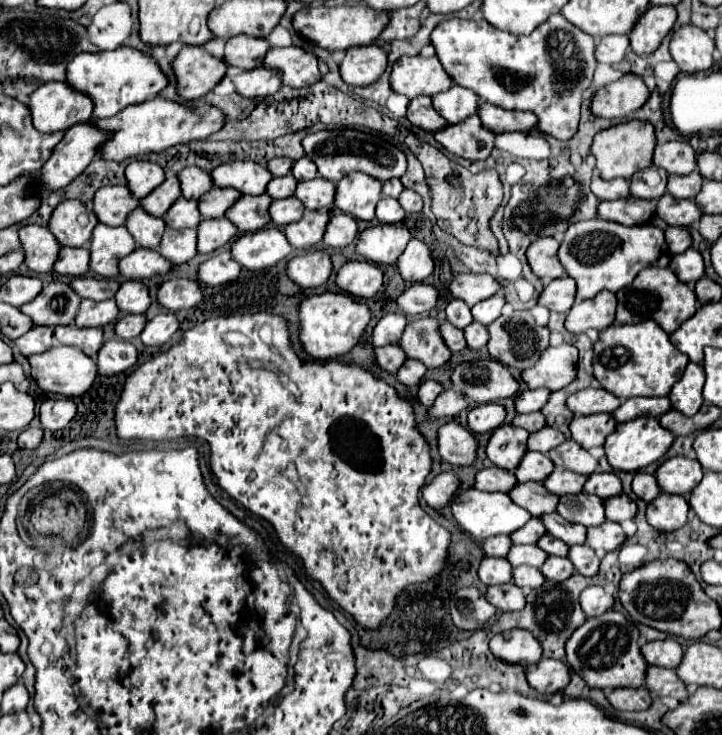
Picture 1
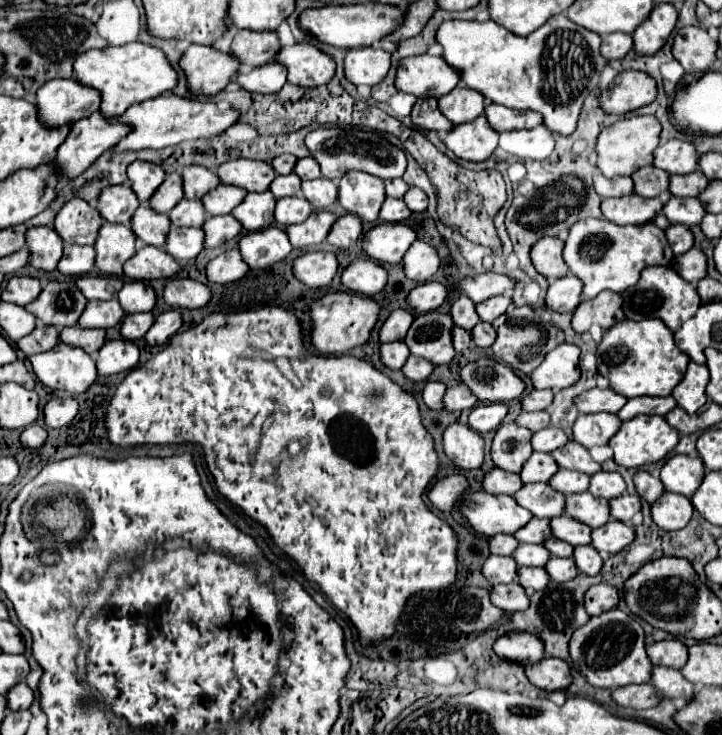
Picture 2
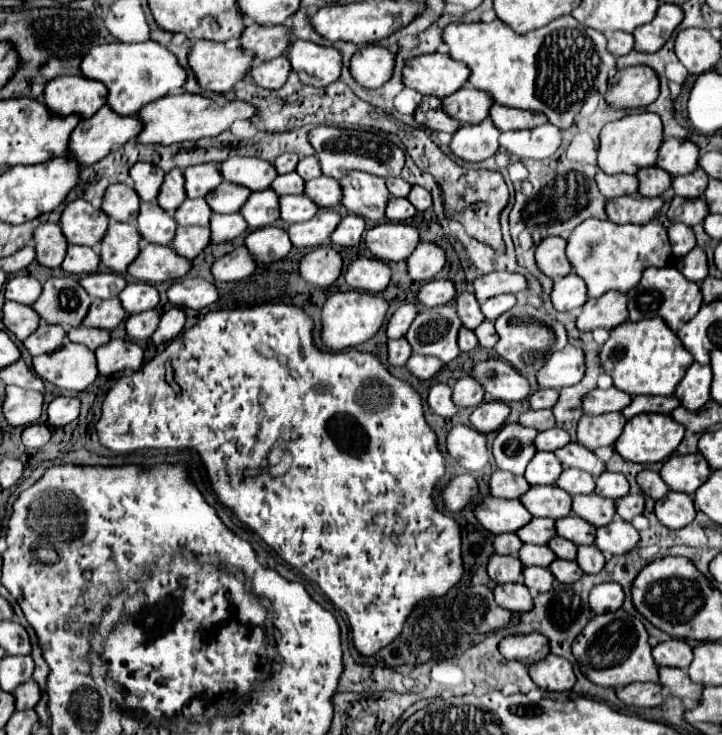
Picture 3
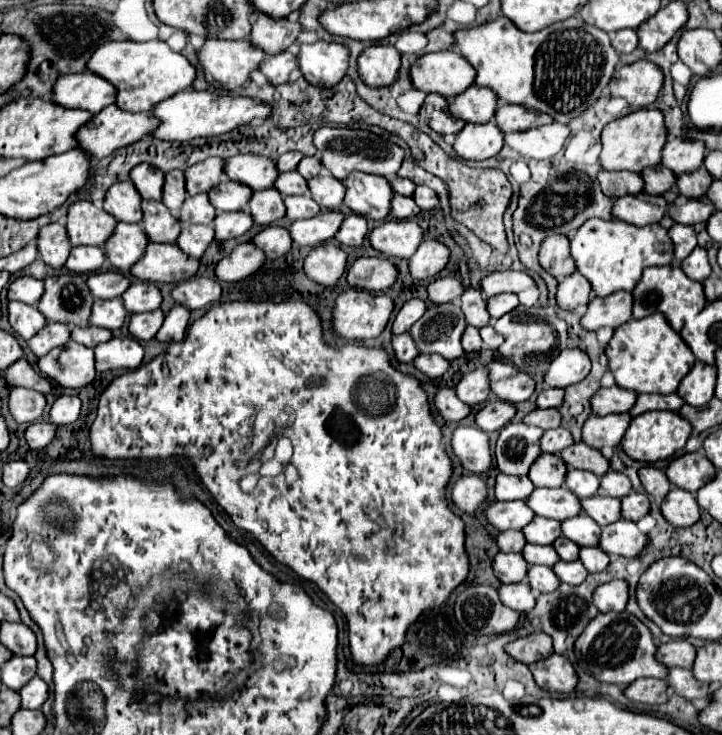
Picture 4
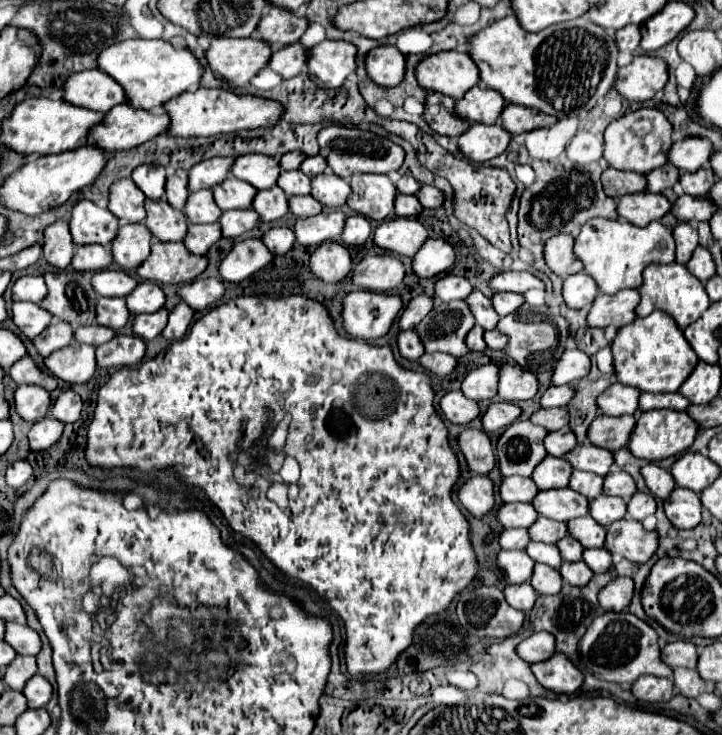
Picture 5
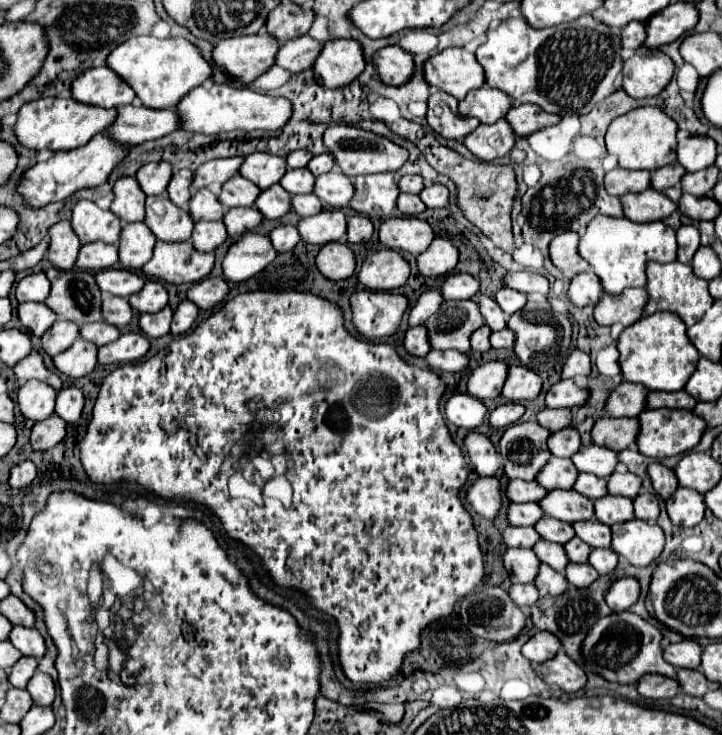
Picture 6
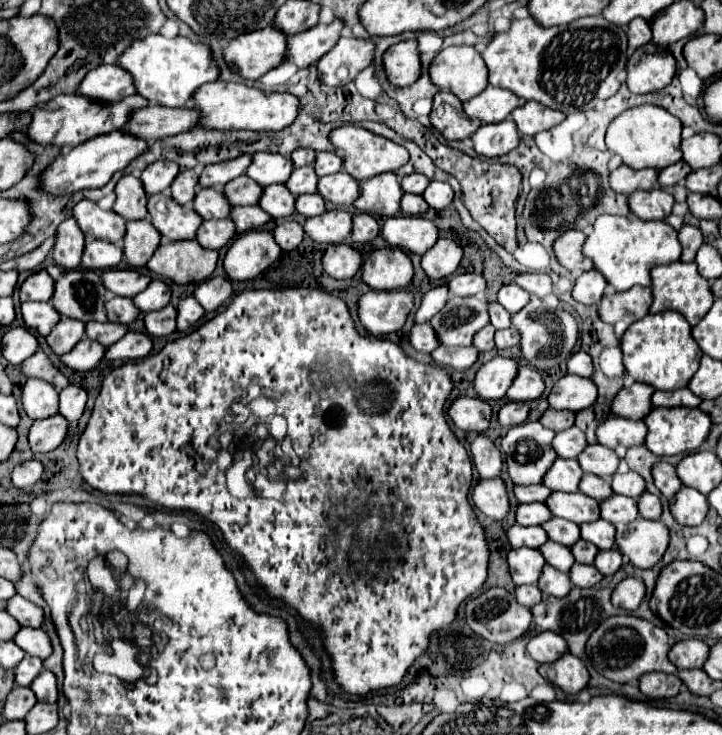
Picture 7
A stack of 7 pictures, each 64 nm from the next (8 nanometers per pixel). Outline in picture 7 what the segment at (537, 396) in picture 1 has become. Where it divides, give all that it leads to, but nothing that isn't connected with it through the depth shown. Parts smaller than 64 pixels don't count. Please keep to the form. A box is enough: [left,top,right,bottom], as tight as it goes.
[548,374,596,412]

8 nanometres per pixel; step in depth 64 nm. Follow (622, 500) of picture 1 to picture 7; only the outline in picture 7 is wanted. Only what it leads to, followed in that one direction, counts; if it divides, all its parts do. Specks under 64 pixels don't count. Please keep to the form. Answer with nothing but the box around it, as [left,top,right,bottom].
[638,492,662,520]

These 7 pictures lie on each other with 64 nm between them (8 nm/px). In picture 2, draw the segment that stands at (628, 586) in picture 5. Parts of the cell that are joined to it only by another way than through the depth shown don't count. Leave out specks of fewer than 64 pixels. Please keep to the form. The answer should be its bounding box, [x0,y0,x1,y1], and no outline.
[584,584,618,616]

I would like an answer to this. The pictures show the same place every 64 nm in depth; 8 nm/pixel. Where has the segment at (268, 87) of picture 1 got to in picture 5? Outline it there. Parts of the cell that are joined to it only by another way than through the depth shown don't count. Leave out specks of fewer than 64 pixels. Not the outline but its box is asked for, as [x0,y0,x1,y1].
[268,44,306,80]

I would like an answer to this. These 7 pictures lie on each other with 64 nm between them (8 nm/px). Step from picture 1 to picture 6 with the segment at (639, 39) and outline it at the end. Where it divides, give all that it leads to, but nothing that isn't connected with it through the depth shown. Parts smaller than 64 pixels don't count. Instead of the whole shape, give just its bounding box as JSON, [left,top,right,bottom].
[646,2,698,48]

